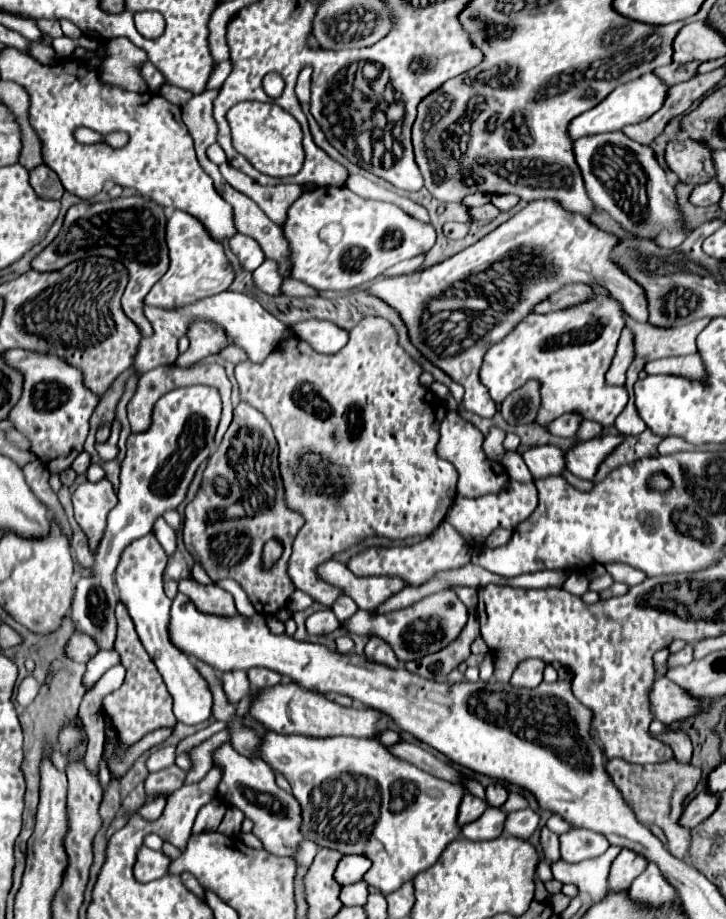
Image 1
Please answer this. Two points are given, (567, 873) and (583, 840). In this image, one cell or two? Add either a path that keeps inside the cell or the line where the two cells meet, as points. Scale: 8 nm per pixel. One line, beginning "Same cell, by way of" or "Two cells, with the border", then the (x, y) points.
Two cells, with the border (561, 859), (575, 864), (584, 860), (599, 858), (611, 845)

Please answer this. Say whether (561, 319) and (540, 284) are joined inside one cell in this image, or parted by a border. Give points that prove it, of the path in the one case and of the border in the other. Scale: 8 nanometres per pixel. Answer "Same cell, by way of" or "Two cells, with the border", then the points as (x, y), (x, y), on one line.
Two cells, with the border (488, 351), (490, 346), (496, 345), (496, 342), (505, 338), (516, 327), (516, 324), (519, 324), (524, 318), (528, 317), (528, 314), (532, 313)

